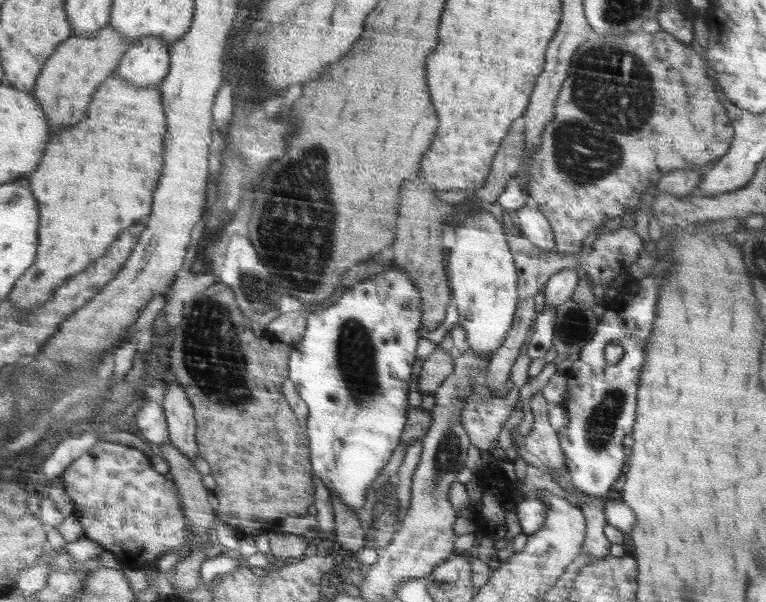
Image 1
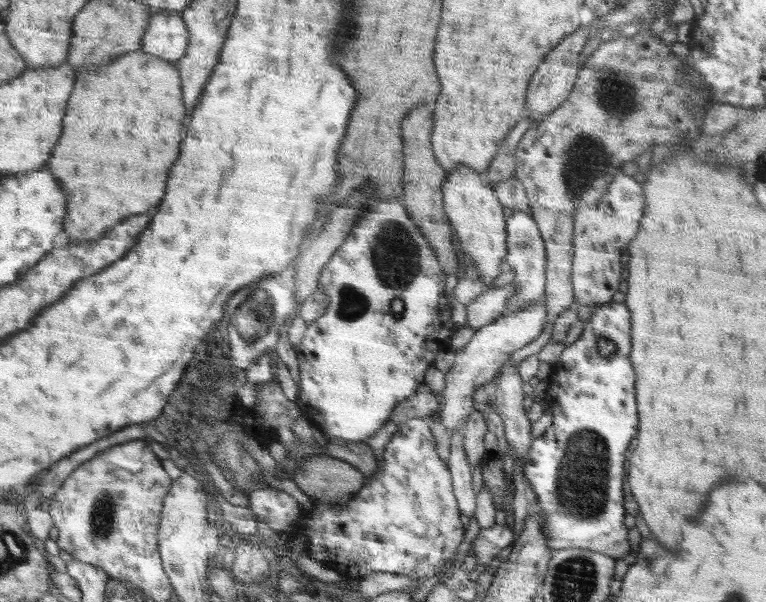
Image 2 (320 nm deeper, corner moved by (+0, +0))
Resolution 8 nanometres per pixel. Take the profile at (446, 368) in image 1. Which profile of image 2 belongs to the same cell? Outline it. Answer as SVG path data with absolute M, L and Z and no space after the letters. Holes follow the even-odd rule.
M424 384L416 390L413 397L409 397L401 406L396 406L390 415L390 421L394 425L404 425L406 421L414 418L426 418L432 416L439 407L439 398Z

